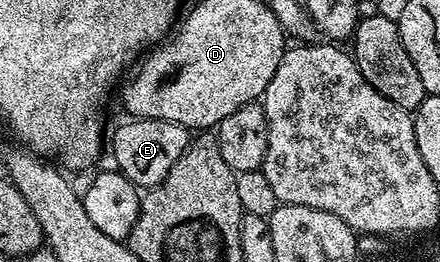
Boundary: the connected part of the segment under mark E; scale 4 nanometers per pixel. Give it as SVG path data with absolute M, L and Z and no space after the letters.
M131 118L115 132L115 137L110 137L109 152L115 155L114 167L122 172L125 178L129 178L140 189L146 190L155 184L160 184L173 170L173 162L181 158L181 154L191 143L192 133L185 126L177 122L165 122L164 120L141 120Z

